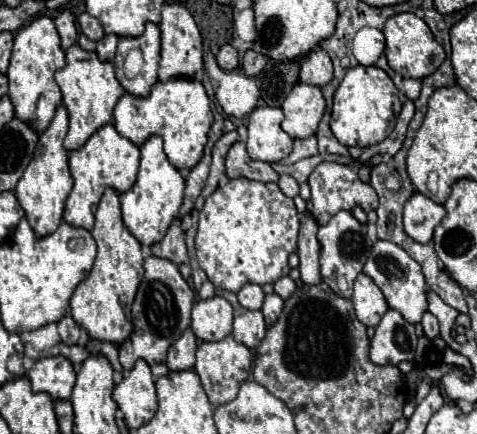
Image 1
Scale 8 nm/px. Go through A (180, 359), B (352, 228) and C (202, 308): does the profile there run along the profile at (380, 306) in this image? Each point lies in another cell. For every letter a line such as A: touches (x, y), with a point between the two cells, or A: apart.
A: apart
B: touches (352, 286)
C: apart

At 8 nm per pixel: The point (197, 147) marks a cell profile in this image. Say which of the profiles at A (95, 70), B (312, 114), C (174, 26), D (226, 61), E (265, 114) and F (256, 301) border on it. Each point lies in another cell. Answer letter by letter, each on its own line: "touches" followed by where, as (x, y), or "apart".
A: touches (115, 106)
B: apart
C: touches (177, 77)
D: apart
E: apart
F: apart

